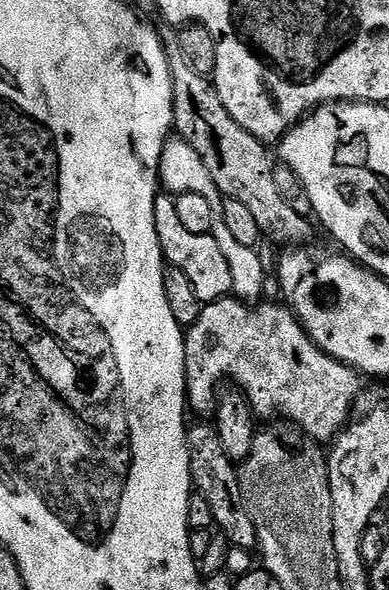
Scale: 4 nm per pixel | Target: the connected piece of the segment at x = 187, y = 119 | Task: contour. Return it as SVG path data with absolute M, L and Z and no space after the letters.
M165 28L160 31L161 40L165 43L165 55L169 57L169 71L173 77L173 124L180 141L191 144L195 152L199 152L199 160L211 172L211 180L219 188L225 198L240 200L254 214L259 223L262 235L273 242L282 242L282 247L297 248L308 243L313 234L314 223L309 218L299 216L283 196L279 196L279 188L275 184L275 158L269 155L270 147L261 142L247 128L239 128L235 120L231 120L231 112L223 108L223 100L219 100L219 92L206 75L195 72L195 68L181 51L177 39L178 31Z

